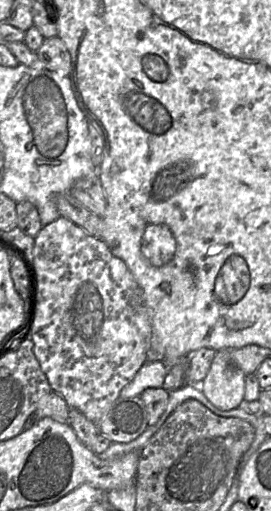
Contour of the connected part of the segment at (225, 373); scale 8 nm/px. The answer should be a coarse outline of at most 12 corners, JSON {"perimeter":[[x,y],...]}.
{"perimeter":[[216,352],[199,388],[221,410],[244,401],[245,374]]}

